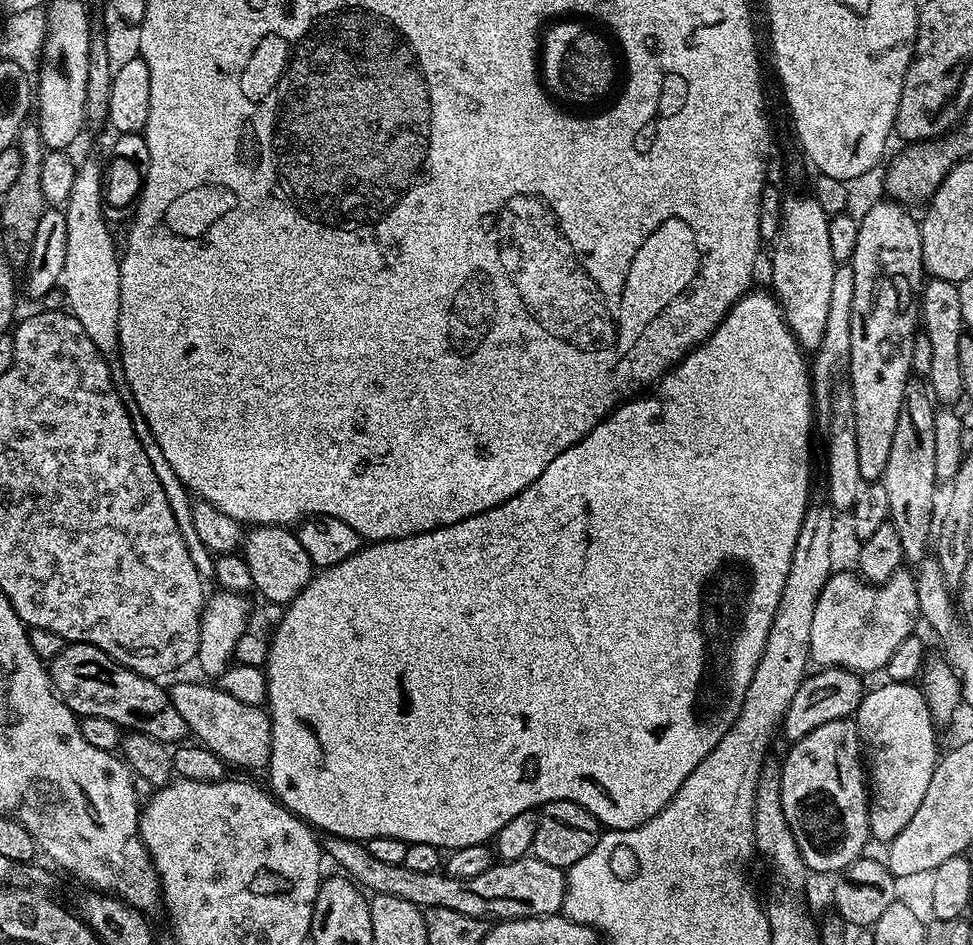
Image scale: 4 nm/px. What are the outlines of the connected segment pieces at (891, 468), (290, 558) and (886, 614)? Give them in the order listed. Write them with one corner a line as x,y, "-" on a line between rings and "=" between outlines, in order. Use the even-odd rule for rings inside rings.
918,380
909,381
904,391
898,421
895,422
894,439
882,477
890,503
889,523
898,531
905,561
910,564
911,562
918,564
921,558
928,554
936,518
936,513
934,514
936,487
938,487
934,435
936,408
932,404
934,405
933,399
925,385
=
261,524
247,529
242,555
246,566
250,566
252,587
261,592
272,604
287,606
306,585
312,581
314,565
310,554
296,537
295,531
278,524
=
901,570
895,572
885,584
870,584
855,571
852,572
833,571
828,577
826,586
822,586
822,594
818,594
814,606
814,618
810,621
808,655
817,669
845,668
857,674
876,672
879,668
881,671
887,669
890,654
898,650
902,638
911,636
917,631
920,607
916,577
911,571

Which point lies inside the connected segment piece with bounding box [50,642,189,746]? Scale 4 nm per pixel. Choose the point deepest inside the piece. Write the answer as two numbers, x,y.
91,683

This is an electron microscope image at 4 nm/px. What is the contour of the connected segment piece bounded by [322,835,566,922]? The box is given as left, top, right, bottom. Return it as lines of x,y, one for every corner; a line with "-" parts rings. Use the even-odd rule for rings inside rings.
325,835
322,852
340,867
337,869
343,875
355,880
365,893
406,898
406,902
414,902
421,910
445,908
481,918
493,916
491,919
499,922
531,916
555,916
564,907
565,869
550,866
531,854
523,856
521,860
493,863
490,870
482,870
482,874
477,874
475,878
454,878
440,870
417,874
415,870
406,870
403,863
382,862
370,854
366,843
341,836

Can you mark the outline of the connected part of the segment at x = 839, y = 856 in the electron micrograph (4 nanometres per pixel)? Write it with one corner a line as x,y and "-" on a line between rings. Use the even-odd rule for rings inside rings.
849,718
826,722
810,730
810,734
795,741
789,748
792,749
788,757
783,757
780,765
780,793
786,822
790,822
790,830
794,830
794,842
798,842
806,867
813,873
835,874
861,859
865,855
864,847
870,843
869,785
866,783
865,765
860,765
862,745
856,721

